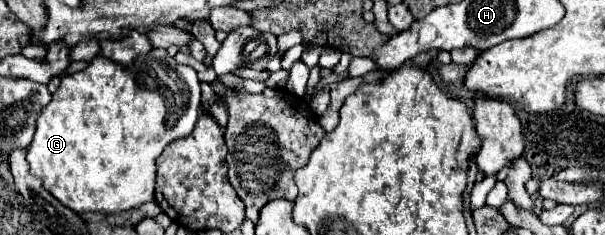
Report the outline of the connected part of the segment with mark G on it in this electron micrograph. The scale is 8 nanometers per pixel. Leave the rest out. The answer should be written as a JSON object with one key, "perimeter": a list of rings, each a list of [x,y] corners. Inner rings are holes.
{"perimeter":[[[151,49],[147,55],[139,55],[131,67],[95,57],[83,71],[63,75],[51,103],[41,111],[35,137],[27,149],[31,175],[43,179],[45,189],[75,213],[117,213],[135,209],[153,201],[155,159],[169,143],[193,131],[199,111],[201,83],[197,71],[189,65],[179,65],[167,49]]]}

